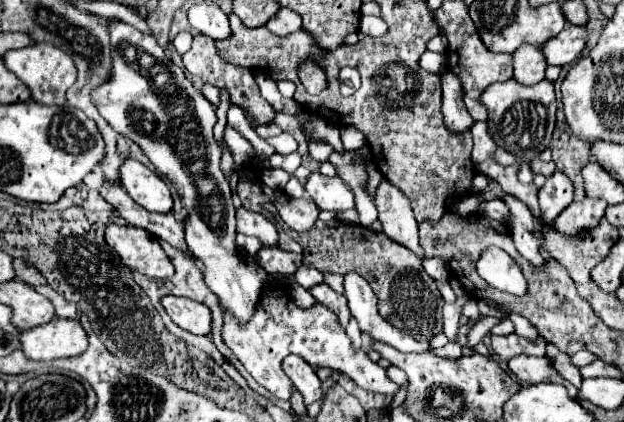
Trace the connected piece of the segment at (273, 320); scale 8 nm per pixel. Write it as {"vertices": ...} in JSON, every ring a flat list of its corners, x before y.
{"vertices":[[270,279,264,283,254,315,244,325,238,323,238,319,224,309,222,341,238,357,238,361,246,367,246,371,278,399,292,397,288,393,286,374,279,374,283,359,290,354,300,355,314,369,328,367,334,371,344,371,358,387,366,391,384,393,384,395,394,395,398,391,398,385,388,379,386,369,370,361,364,351,352,347,350,337,340,327,338,317,332,311,320,305,304,311,294,305,294,301,290,299,288,279]]}

